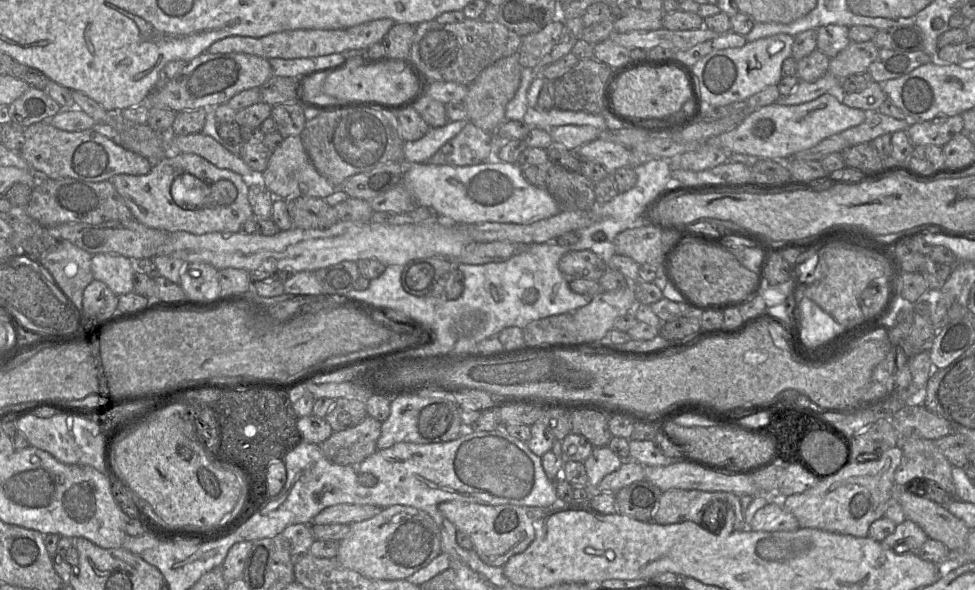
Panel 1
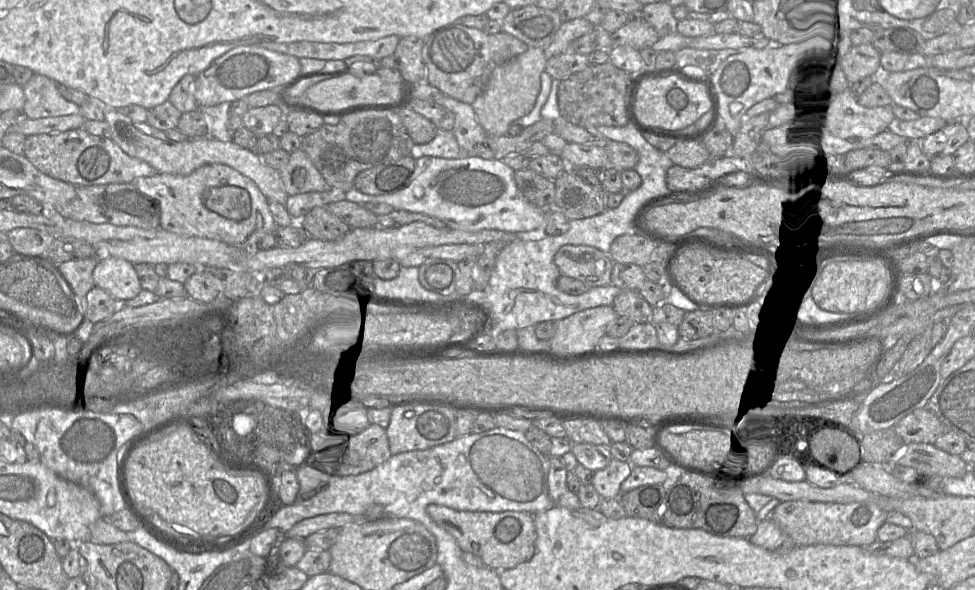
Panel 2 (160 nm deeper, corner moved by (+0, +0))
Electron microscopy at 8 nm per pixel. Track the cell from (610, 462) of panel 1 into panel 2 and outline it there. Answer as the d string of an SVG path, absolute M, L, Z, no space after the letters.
M613 458L604 469L594 472L592 485L601 498L618 498L621 494L621 484L631 474L632 469L630 461Z

